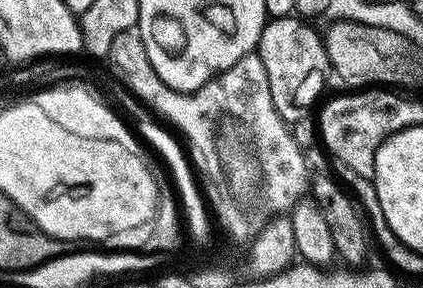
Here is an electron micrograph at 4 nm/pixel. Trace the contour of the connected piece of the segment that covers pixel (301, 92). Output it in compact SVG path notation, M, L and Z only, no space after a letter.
M301 17L269 19L257 42L256 53L267 69L274 109L281 107L278 113L289 125L310 114L309 106L320 97L325 78L331 75L324 38L305 23L308 22Z

